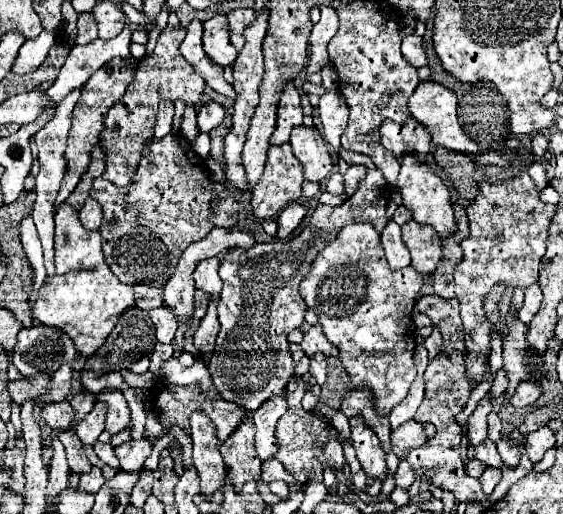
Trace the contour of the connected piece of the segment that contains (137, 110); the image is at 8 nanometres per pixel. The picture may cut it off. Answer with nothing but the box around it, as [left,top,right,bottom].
[99,26,205,186]

